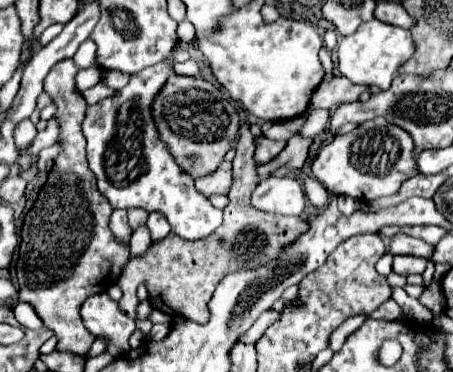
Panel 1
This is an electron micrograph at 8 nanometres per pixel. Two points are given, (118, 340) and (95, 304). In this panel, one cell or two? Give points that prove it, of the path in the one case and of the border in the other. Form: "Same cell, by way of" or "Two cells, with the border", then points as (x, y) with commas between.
Same cell, by way of (104, 324)

